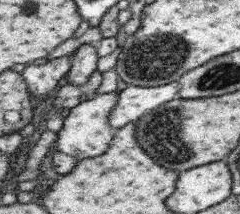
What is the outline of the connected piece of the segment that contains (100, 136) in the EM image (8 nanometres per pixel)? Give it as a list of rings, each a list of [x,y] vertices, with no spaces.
[[[109,92],[96,95],[73,108],[67,117],[63,131],[59,133],[56,148],[79,159],[97,157],[97,155],[107,153],[112,148],[118,134],[118,129],[112,124],[112,116],[116,107],[120,105],[120,99],[121,96],[117,92]]]

